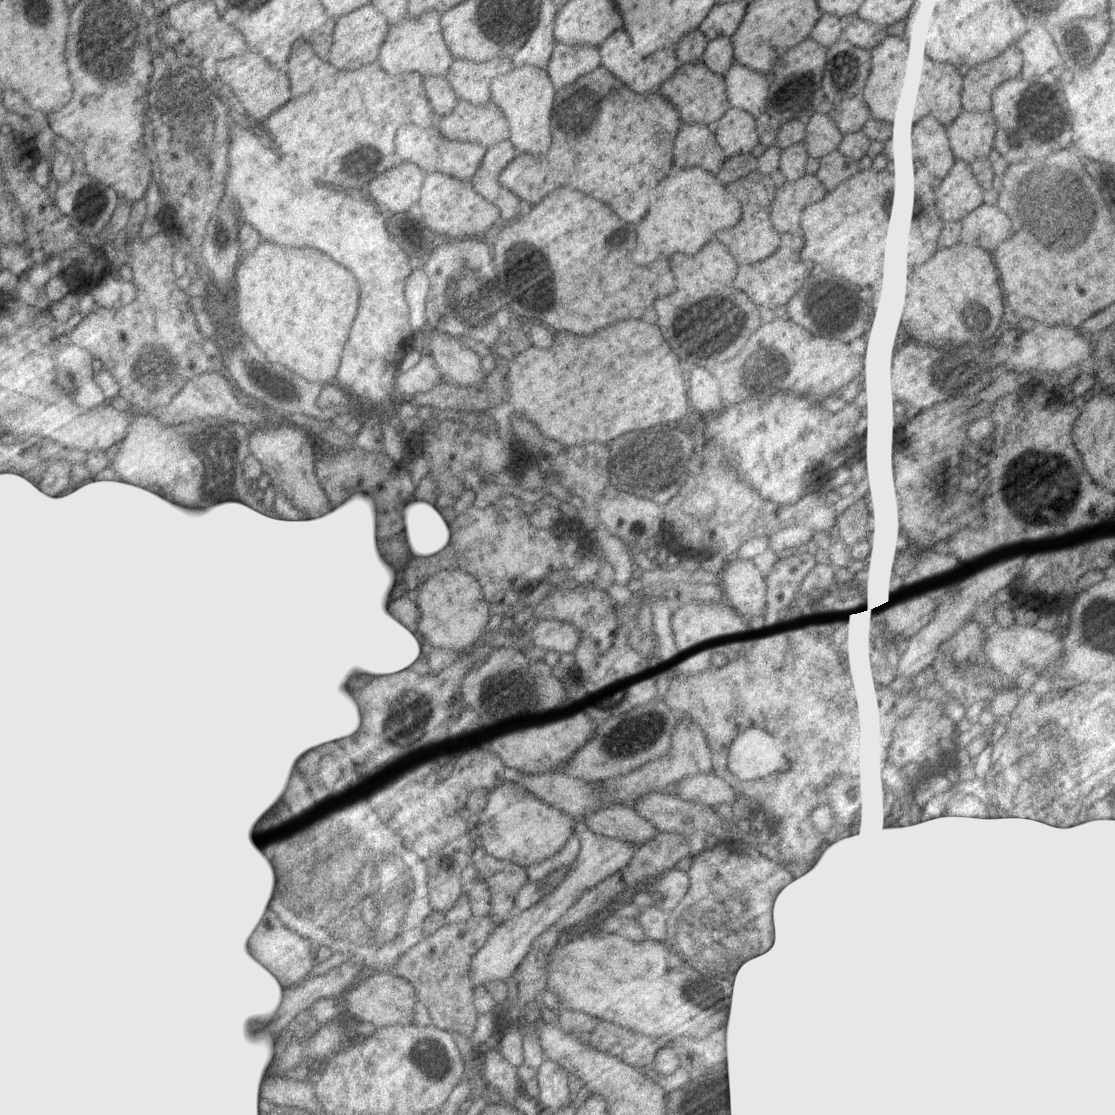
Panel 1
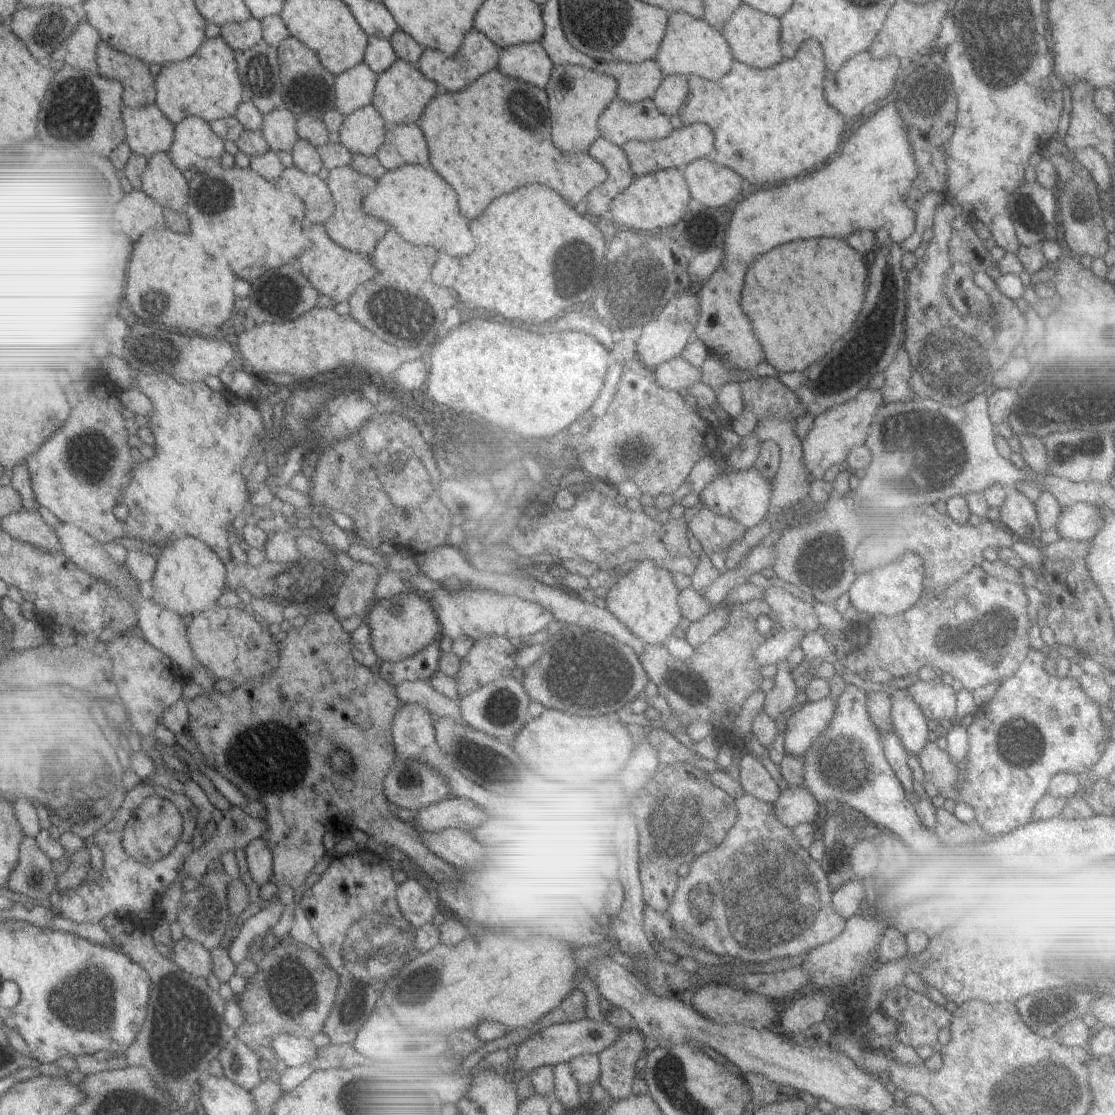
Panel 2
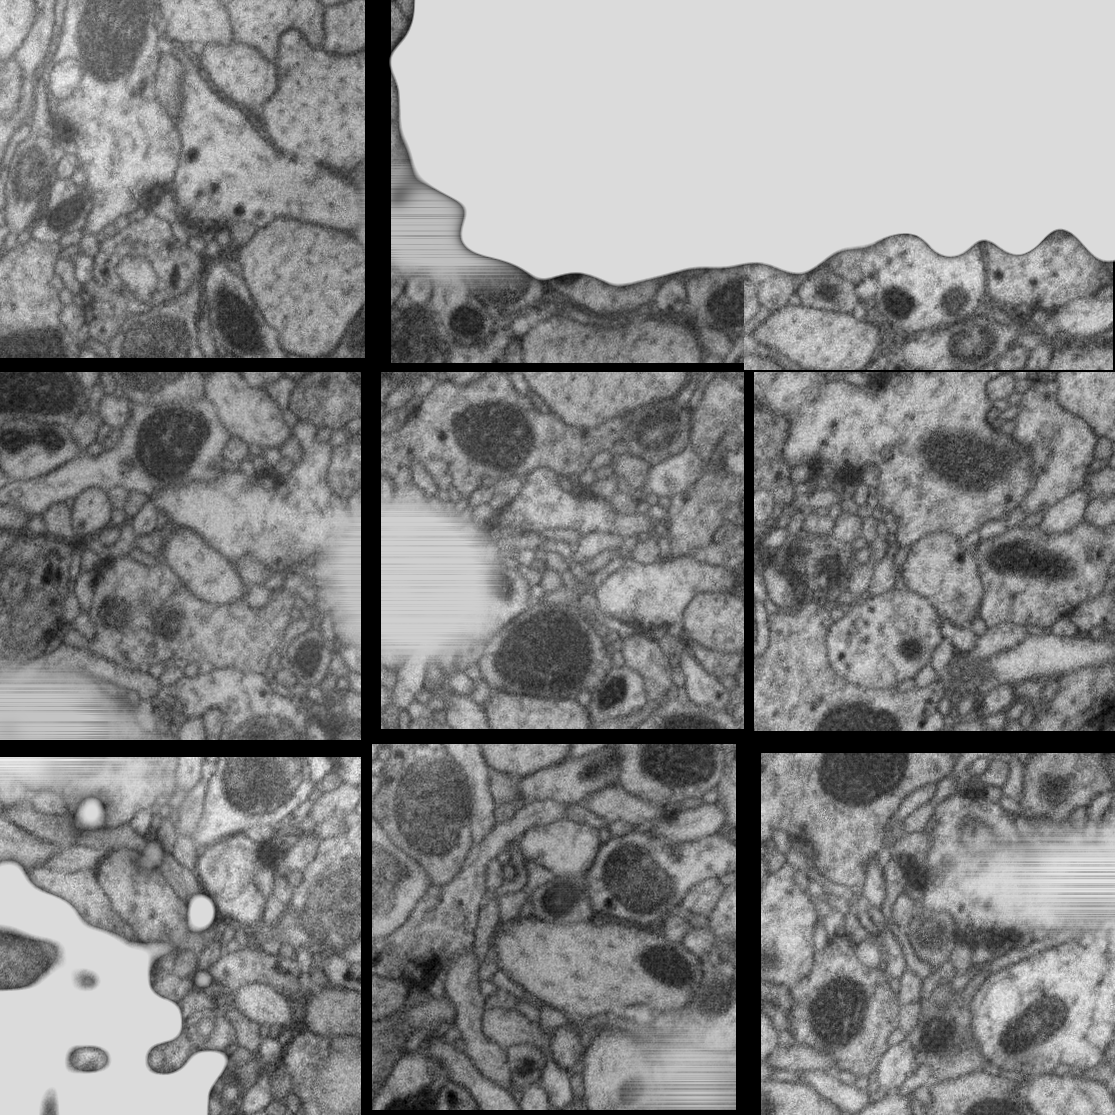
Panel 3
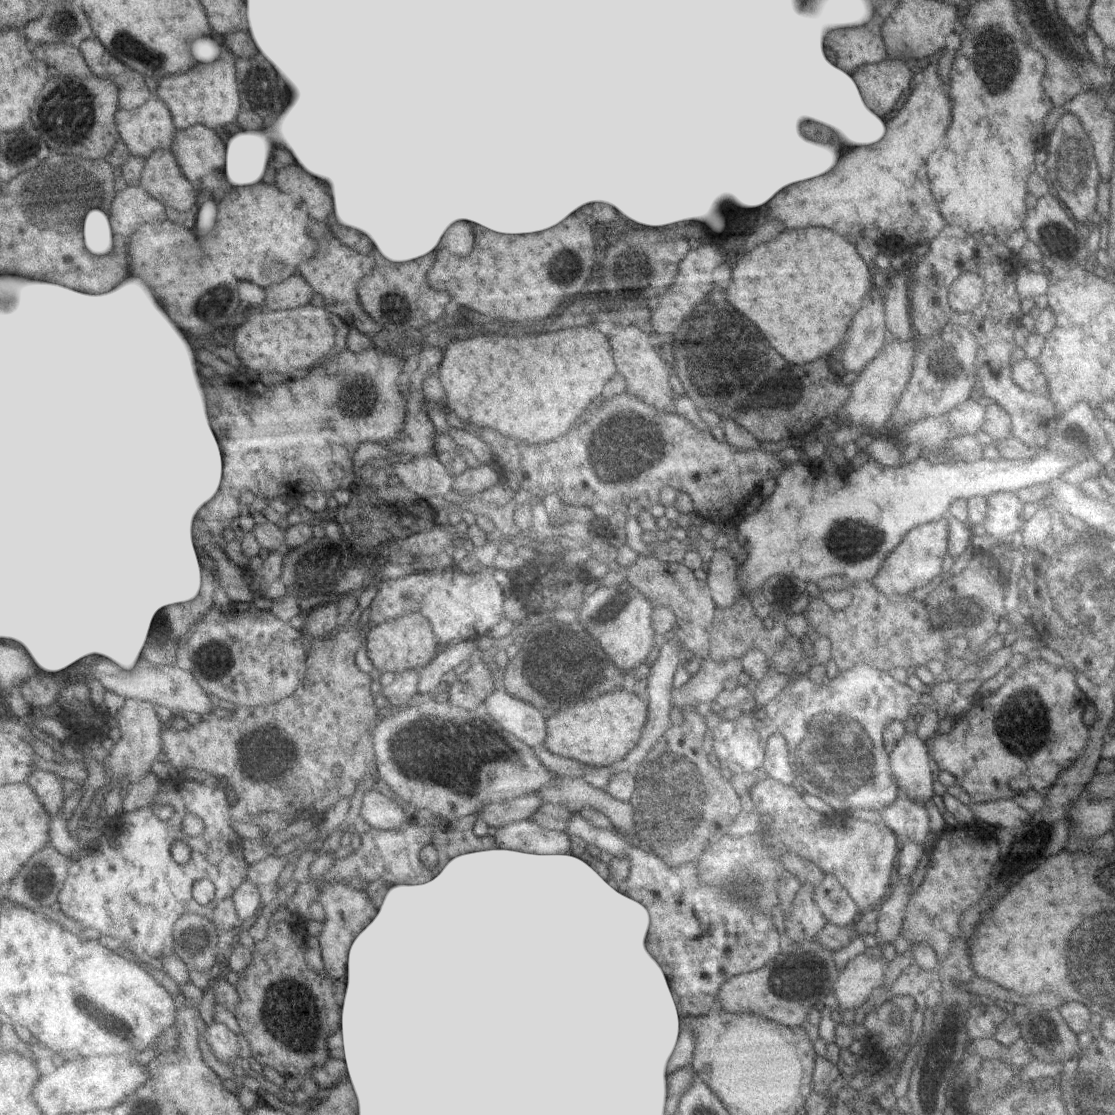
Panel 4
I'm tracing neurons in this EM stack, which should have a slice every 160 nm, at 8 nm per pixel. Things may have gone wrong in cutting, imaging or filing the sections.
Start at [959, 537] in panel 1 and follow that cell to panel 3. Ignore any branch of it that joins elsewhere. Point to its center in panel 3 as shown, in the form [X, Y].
[1062, 445]

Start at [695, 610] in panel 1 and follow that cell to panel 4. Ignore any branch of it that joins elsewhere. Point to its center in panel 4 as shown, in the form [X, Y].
[407, 643]

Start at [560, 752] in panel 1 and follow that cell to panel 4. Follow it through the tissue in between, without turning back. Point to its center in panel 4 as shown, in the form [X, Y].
[597, 732]

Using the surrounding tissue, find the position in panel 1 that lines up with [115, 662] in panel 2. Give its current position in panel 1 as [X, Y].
[999, 647]

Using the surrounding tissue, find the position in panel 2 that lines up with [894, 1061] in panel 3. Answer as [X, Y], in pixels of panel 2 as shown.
[237, 1052]

